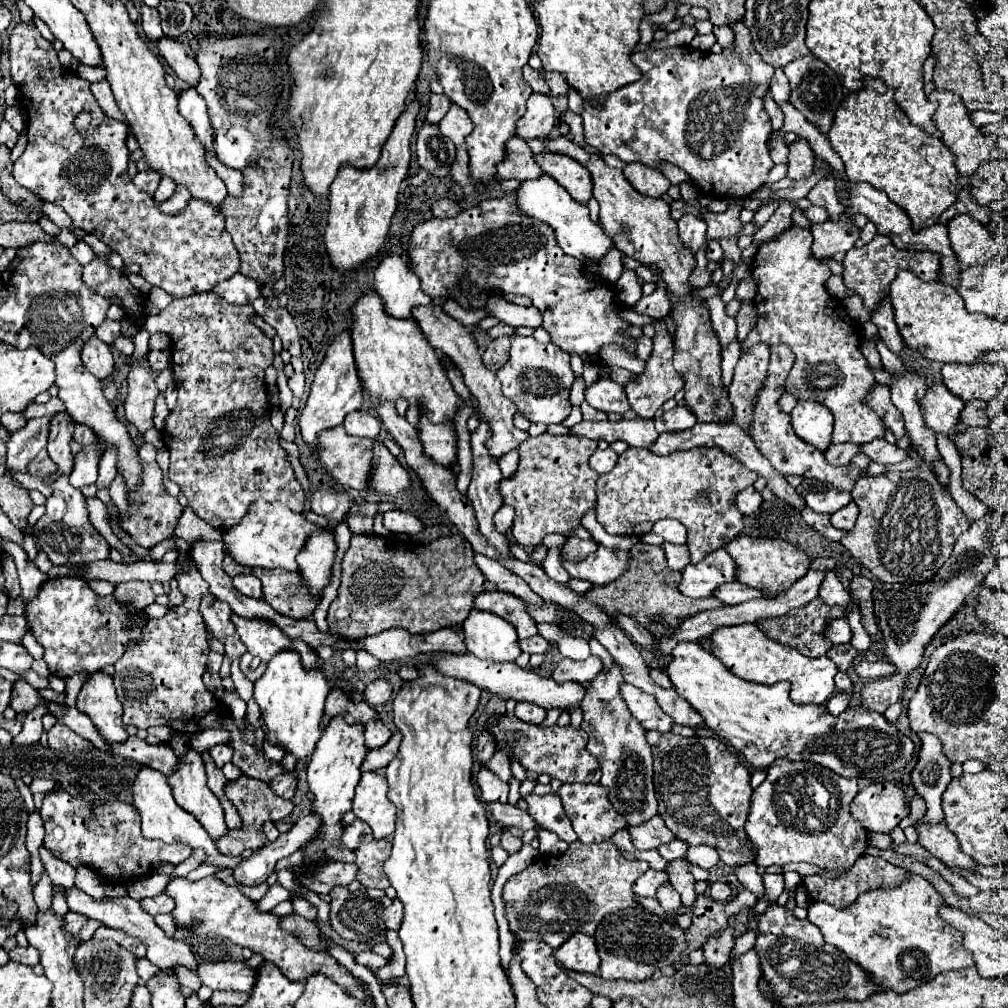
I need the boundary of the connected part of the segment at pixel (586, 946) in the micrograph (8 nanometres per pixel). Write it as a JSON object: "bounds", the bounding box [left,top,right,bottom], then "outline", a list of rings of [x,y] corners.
{"bounds":[554,933,600,973],"outline":[[[586,933],[572,935],[554,951],[554,957],[562,967],[580,973],[598,973],[600,967],[596,941]]]}

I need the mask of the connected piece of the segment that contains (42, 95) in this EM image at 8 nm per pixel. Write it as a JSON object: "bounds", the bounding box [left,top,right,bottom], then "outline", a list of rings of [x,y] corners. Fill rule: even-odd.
{"bounds":[10,21,240,297],"outline":[[[34,21],[14,25],[10,33],[10,75],[14,85],[20,89],[20,107],[26,115],[28,127],[28,145],[26,151],[14,163],[14,179],[24,189],[32,191],[40,199],[62,207],[76,227],[86,233],[96,235],[100,241],[110,245],[126,265],[138,263],[142,267],[140,275],[154,287],[168,291],[172,297],[188,297],[192,293],[210,291],[216,283],[232,277],[240,269],[240,255],[232,243],[224,227],[224,215],[220,211],[212,211],[206,203],[190,201],[188,209],[178,215],[164,215],[152,201],[150,195],[144,195],[132,179],[128,177],[128,125],[124,121],[116,121],[106,117],[98,107],[90,83],[76,73],[62,67],[58,61],[58,53],[52,43],[46,41]],[[80,111],[92,113],[92,123],[84,133],[78,133],[72,125],[74,115]]]}

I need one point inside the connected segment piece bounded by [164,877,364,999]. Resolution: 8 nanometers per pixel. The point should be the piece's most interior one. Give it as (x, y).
(208, 907)

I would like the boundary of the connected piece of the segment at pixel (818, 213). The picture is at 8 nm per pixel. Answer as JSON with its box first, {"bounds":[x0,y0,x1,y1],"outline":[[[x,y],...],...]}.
{"bounds":[802,207,828,225],"outline":[[[810,207],[810,209],[804,209],[802,213],[810,223],[816,223],[816,225],[824,223],[824,219],[828,219],[828,215],[826,215],[826,211],[822,207]]]}

